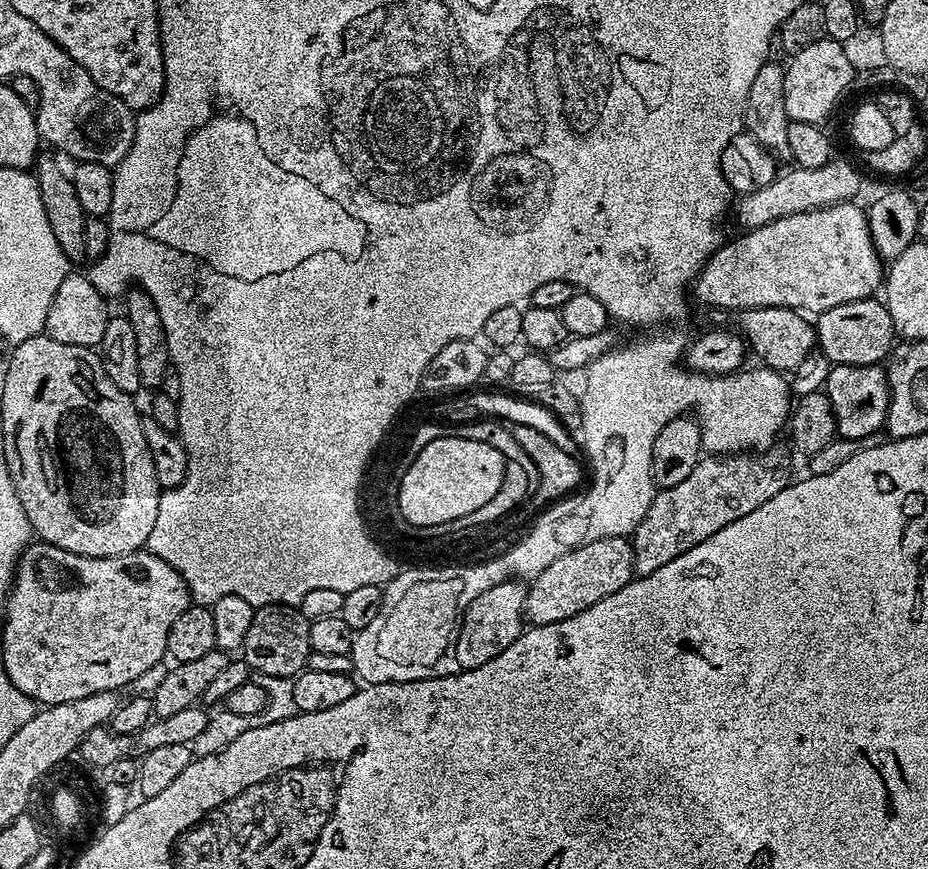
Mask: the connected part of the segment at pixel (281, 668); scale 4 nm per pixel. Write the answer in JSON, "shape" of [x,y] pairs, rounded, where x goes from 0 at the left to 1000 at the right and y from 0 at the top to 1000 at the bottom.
{"shape":[[[282,695],[276,700],[274,716],[269,716],[261,747],[261,758],[273,774],[318,780],[331,770],[335,750],[334,716],[322,699],[314,695]]]}

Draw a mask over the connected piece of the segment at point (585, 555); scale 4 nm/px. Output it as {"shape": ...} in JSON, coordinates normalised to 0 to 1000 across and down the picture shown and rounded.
{"shape":[[[663,617],[626,626],[619,633],[608,635],[606,642],[597,642],[597,648],[588,651],[588,656],[584,656],[584,661],[577,663],[568,673],[564,708],[573,720],[606,716],[610,711],[619,711],[619,707],[627,707],[627,702],[640,697],[640,693],[657,688],[657,684],[670,679],[670,674],[681,666],[683,638],[680,620]]]}

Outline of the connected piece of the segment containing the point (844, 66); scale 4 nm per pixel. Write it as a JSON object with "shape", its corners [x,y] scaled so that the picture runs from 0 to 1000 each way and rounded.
{"shape":[[[887,44],[869,53],[848,70],[845,79],[845,112],[850,139],[887,144],[888,137],[900,127],[905,109],[917,99],[918,91],[920,84],[906,47]]]}

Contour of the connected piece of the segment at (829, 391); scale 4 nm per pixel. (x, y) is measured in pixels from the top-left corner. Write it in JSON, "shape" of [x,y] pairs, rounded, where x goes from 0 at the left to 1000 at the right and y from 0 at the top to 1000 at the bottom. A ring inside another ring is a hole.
{"shape":[[[897,419],[886,450],[899,467],[901,501],[909,506],[931,506],[954,491],[957,481],[957,429],[948,419]]]}

